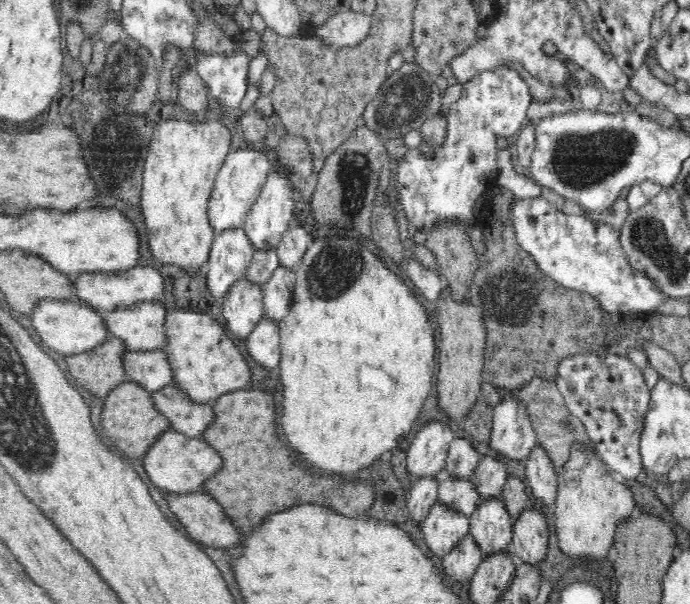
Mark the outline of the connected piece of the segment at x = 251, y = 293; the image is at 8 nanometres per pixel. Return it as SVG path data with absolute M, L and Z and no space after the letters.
M240 279L223 296L220 306L230 337L236 343L244 344L245 338L262 320L263 306L260 287L246 279Z

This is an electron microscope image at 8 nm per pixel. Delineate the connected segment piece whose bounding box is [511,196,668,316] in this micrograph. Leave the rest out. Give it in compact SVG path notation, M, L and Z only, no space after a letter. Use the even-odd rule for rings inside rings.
M541 196L531 199L516 200L512 208L512 228L516 244L529 254L533 263L549 280L564 287L575 287L577 290L588 292L598 300L604 314L616 314L617 311L625 315L634 315L636 312L647 314L652 308L660 306L666 296L661 296L652 288L652 281L628 266L628 259L620 249L619 230L613 229L608 223L601 223L582 215L570 215L558 211L556 206Z

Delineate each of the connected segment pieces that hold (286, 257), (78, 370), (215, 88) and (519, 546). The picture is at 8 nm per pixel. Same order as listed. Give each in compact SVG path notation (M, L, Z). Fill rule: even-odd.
M293 221L284 234L284 238L275 248L278 266L294 270L309 247L312 239L300 222Z
M108 337L92 350L66 356L68 374L74 384L78 384L76 388L88 390L96 398L104 398L114 386L127 380L120 368L120 360L117 360L127 351L116 337Z
M198 53L194 64L211 104L229 108L229 112L236 114L248 90L244 81L249 67L248 57L244 53L229 57Z
M524 509L513 524L510 549L517 562L537 566L548 552L548 527L545 516L537 509Z

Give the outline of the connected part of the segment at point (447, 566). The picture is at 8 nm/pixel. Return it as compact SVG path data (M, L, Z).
M466 536L442 557L442 572L452 584L466 584L482 561L482 553L472 543L472 537Z

